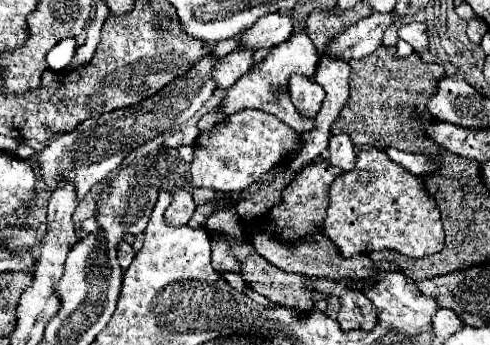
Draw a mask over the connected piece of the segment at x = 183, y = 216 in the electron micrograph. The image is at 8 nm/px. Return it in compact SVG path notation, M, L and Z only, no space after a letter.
M176 187L176 189L172 189L172 201L166 209L164 219L168 225L184 225L190 221L194 209L196 209L196 205L194 205L190 193L184 187Z

